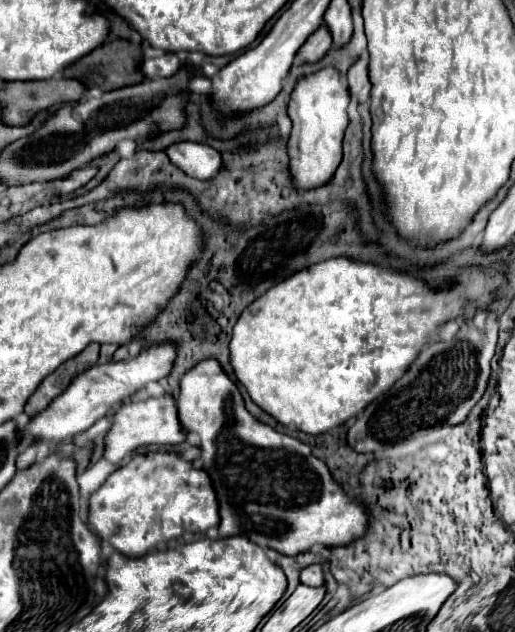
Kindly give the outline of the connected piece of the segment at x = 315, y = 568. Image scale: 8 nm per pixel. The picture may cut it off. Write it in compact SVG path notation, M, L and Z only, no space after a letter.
M319 564L307 566L307 568L301 572L301 582L307 584L307 586L321 586L321 584L325 584L323 568L321 568Z

